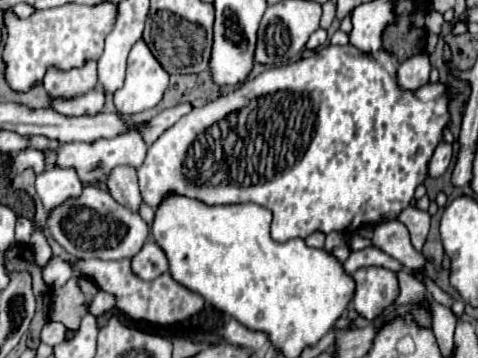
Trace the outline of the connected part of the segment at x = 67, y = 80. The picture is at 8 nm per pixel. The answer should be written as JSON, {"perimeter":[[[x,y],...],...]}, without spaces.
{"perimeter":[[[88,59],[82,67],[74,69],[60,69],[48,67],[44,75],[44,89],[50,97],[74,97],[94,89],[98,83],[96,75],[96,61]]]}

